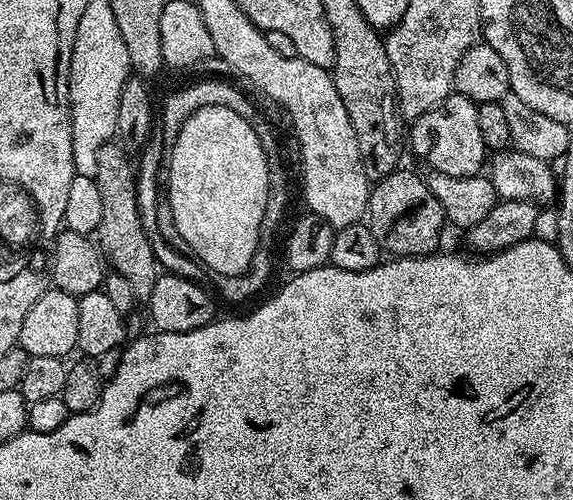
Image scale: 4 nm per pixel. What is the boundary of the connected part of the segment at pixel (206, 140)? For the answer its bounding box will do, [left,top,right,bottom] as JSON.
[164,105,270,275]

